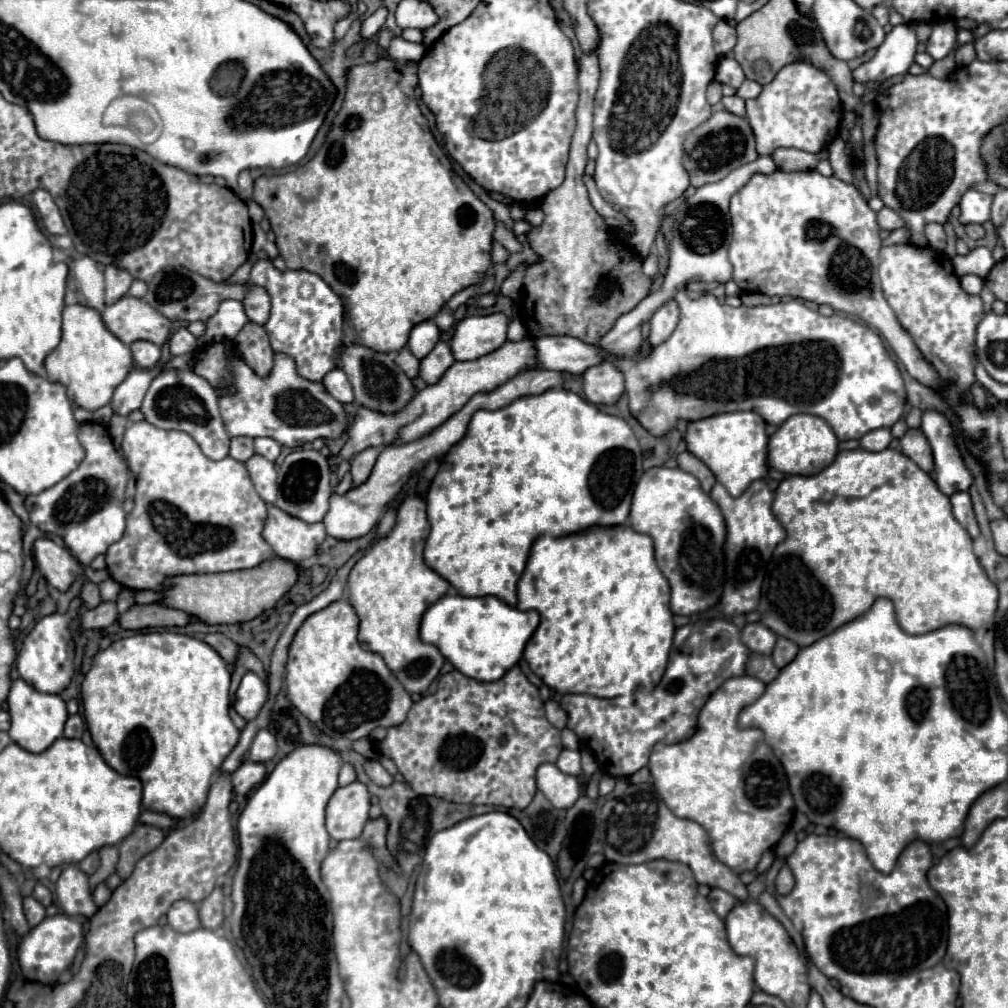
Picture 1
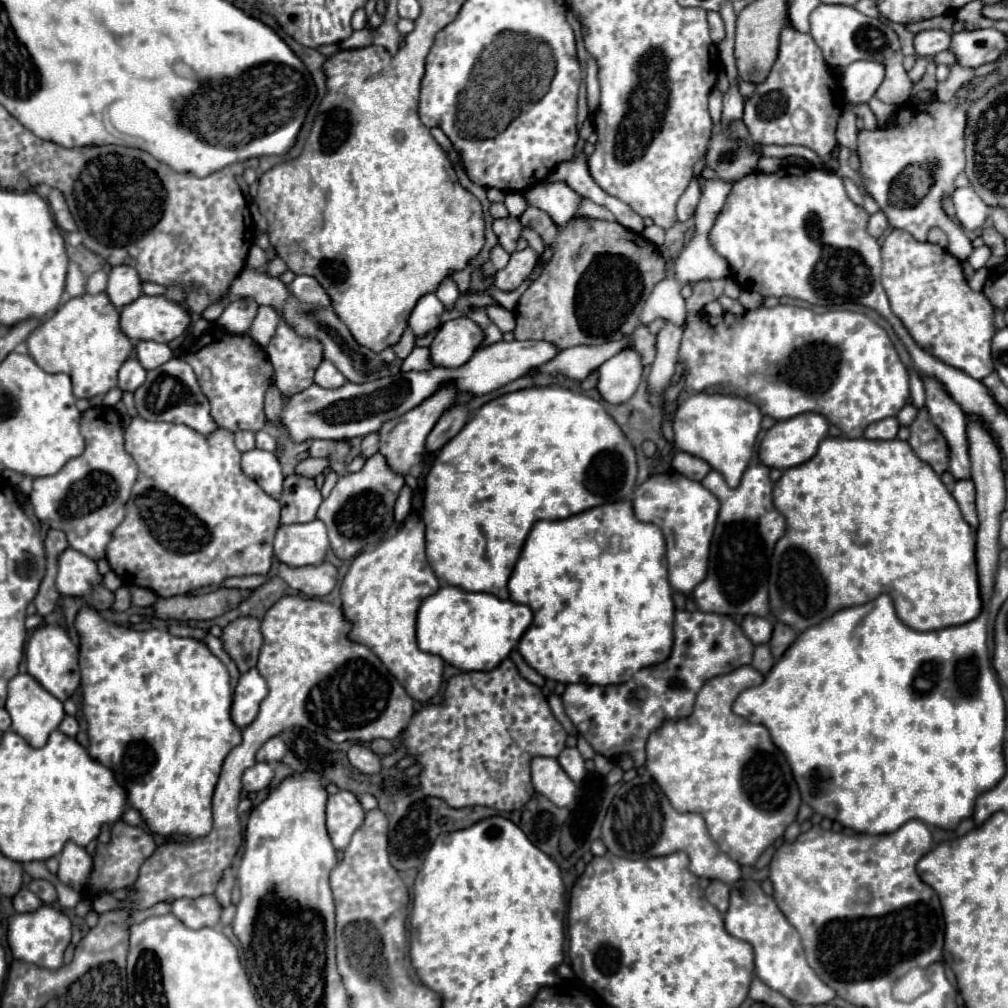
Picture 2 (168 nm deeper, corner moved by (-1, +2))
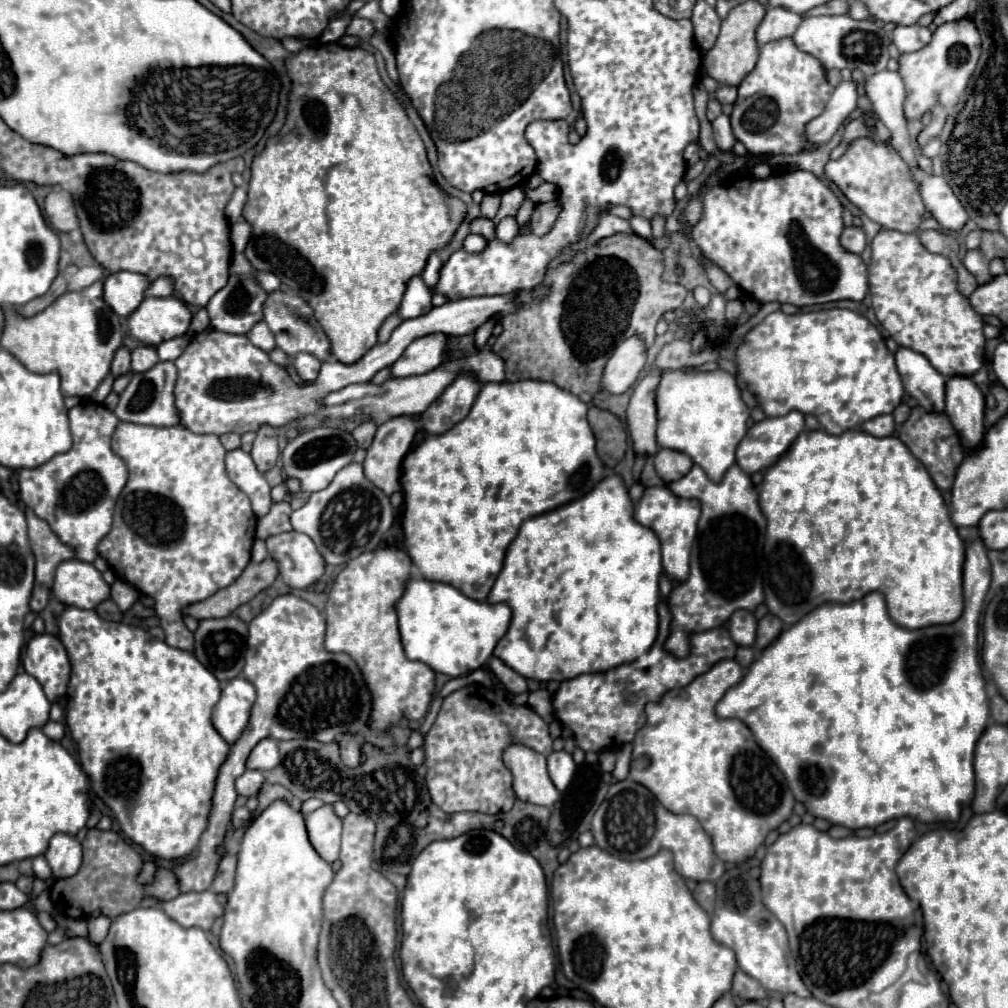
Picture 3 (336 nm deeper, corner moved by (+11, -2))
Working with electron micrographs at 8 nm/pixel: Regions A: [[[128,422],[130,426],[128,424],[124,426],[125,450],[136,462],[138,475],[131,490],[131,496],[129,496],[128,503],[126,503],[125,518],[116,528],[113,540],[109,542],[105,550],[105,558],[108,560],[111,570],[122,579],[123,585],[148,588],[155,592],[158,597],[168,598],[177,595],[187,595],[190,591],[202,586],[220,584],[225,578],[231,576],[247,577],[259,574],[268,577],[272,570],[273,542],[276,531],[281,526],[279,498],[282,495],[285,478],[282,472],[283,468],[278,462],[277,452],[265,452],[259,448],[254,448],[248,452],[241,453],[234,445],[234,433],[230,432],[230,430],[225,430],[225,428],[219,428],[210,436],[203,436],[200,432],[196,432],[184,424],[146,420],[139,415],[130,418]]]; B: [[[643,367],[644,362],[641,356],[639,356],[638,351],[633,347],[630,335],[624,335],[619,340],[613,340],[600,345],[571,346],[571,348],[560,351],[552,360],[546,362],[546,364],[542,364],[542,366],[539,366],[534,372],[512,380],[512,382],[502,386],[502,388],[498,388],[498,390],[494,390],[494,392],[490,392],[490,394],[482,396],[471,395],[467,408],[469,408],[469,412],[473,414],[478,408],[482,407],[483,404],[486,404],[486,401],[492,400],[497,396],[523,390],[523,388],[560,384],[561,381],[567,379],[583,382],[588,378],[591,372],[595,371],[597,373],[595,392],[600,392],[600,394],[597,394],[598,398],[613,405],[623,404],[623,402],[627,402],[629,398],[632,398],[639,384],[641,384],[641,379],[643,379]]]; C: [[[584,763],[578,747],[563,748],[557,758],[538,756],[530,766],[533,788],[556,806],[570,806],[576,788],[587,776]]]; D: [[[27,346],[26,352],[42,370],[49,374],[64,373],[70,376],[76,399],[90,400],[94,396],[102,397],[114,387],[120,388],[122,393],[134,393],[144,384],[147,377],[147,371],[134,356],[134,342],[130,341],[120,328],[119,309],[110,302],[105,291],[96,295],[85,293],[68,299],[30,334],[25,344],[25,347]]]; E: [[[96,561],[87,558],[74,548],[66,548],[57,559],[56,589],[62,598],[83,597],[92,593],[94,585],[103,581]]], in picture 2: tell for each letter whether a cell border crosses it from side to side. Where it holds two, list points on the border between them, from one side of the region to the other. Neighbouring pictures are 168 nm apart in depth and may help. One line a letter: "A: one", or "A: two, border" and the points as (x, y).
A: two, border (242, 453), (240, 456), (241, 469), (269, 495), (278, 500)
B: two, border (632, 347), (626, 347), (612, 355), (595, 370)
C: two, border (557, 758), (561, 768), (578, 785)
D: two, border (133, 356), (119, 368), (117, 386)
E: one

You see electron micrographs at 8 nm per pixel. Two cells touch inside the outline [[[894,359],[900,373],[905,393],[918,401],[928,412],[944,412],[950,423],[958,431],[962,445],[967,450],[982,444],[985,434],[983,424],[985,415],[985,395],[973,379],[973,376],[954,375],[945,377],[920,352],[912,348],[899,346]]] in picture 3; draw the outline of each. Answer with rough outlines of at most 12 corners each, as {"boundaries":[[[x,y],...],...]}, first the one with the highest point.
{"boundaries":[[[912,348],[894,359],[905,393],[944,412],[947,377]],[[973,376],[947,377],[945,409],[967,450],[982,444],[985,395]]]}

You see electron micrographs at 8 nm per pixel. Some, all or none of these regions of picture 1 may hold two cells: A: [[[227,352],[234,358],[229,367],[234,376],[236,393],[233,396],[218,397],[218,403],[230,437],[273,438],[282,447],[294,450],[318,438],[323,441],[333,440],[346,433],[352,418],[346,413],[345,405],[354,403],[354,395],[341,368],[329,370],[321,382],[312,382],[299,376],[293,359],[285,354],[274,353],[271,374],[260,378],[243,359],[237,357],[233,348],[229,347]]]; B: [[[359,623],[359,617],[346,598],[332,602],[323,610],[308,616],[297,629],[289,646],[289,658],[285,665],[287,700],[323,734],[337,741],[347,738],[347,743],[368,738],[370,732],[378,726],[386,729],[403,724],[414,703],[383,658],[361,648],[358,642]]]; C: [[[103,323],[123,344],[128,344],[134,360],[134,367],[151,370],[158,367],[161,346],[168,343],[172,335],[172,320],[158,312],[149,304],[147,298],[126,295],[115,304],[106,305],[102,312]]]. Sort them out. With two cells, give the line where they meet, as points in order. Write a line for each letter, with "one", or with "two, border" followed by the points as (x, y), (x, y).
A: two, border (321, 382), (332, 395), (344, 405)
B: one
C: two, border (129, 345), (133, 341), (142, 339), (152, 341), (160, 346)

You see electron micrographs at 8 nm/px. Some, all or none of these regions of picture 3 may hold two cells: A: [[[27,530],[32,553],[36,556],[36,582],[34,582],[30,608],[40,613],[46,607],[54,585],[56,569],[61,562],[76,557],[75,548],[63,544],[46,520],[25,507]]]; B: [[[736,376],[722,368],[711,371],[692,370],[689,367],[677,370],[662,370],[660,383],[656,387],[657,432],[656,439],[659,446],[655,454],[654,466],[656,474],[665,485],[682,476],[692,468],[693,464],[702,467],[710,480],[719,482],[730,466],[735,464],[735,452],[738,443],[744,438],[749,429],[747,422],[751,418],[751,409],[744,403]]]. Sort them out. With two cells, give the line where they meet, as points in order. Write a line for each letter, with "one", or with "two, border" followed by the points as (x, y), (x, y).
A: one
B: two, border (659, 448), (669, 447), (683, 451), (694, 463)

